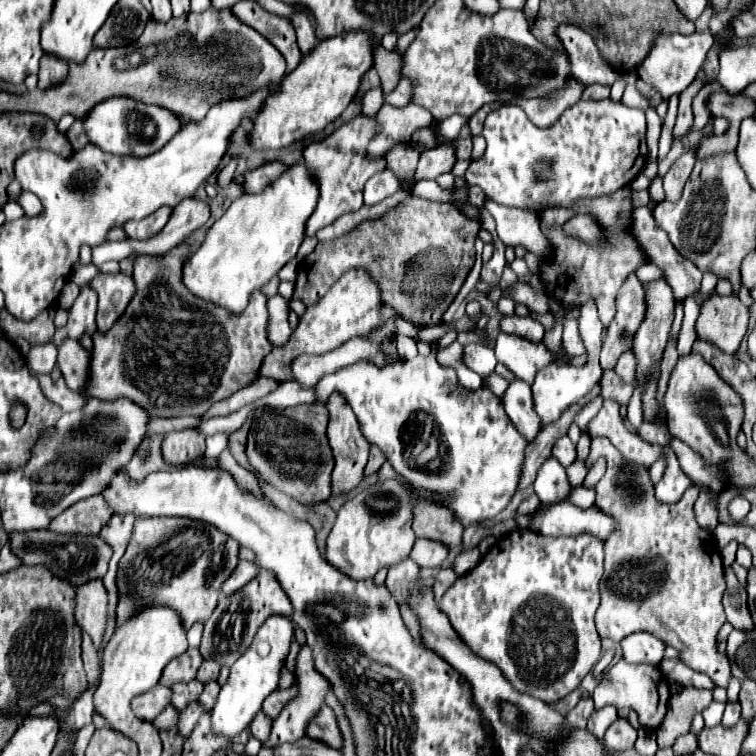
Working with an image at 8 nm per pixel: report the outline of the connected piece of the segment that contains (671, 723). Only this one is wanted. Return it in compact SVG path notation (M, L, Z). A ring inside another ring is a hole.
M685 687L681 693L669 699L669 715L665 715L665 723L657 729L657 745L671 747L677 737L689 733L693 715L707 709L713 701L709 689Z

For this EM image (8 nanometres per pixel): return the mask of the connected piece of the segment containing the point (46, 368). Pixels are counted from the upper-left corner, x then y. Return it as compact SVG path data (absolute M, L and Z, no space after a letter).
M45 343L45 345L35 345L29 351L27 357L27 365L33 373L51 373L57 361L57 347L53 343Z

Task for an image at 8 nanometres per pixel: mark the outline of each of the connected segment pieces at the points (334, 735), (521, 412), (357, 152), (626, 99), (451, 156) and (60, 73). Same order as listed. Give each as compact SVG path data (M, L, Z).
M321 707L321 711L315 715L313 723L307 725L307 735L323 741L335 749L339 749L343 745L343 737L339 735L337 717L331 707Z
M513 379L503 395L503 403L505 403L505 411L511 417L511 421L515 423L515 427L529 441L533 441L541 429L541 423L539 423L537 413L533 411L531 385L521 379Z
M357 115L355 119L347 121L337 131L333 131L327 139L313 141L305 147L305 151L303 151L305 165L313 173L315 183L319 187L317 207L315 207L313 215L307 219L307 227L305 227L305 233L309 237L315 237L315 233L321 227L327 227L329 223L333 223L333 219L341 217L343 213L357 211L359 209L359 199L363 197L363 185L367 183L369 177L373 177L375 173L385 169L385 159L383 157L379 157L375 161L365 159L367 143L375 135L375 131L377 131L375 119L367 119L363 115Z
M631 75L631 79L627 83L627 89L625 89L621 101L625 105L629 105L629 107L639 107L639 109L647 109L649 107L649 101L635 89L635 75Z
M455 141L441 143L439 147L427 149L421 153L417 171L413 173L413 181L421 179L435 179L441 173L447 173L453 169L457 157L455 157Z
M43 55L41 57L41 67L39 67L39 89L49 89L49 87L57 87L57 83L63 83L65 75L69 73L69 65L61 59L55 59L51 55Z

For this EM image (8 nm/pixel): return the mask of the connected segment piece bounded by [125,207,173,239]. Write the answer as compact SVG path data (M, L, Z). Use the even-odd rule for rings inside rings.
M161 207L153 215L147 215L141 221L125 223L125 233L131 239L151 239L153 235L157 235L165 227L165 223L169 221L171 213L173 213L171 207Z

